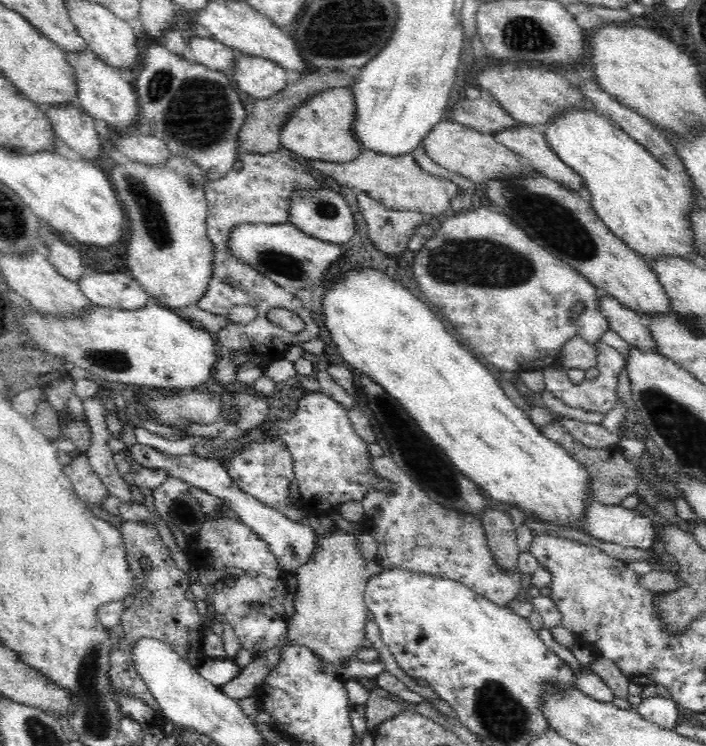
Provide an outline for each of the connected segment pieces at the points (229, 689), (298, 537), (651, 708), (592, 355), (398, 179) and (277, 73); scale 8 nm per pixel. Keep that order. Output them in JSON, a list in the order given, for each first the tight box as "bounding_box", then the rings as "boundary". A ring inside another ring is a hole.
[{"bounding_box":[220,648,282,700],"boundary":[[[276,648],[268,649],[264,653],[259,654],[259,657],[243,668],[234,680],[223,684],[220,687],[221,691],[226,696],[238,700],[252,696],[254,691],[263,684],[268,673],[271,673],[270,669],[280,662],[282,650]]]},{"bounding_box":[122,443,318,574],"boundary":[[[136,443],[131,448],[124,448],[122,456],[128,458],[127,454],[133,456],[133,460],[143,467],[152,469],[166,469],[168,476],[174,476],[186,481],[191,487],[200,488],[208,494],[213,494],[220,498],[228,508],[240,517],[243,524],[252,528],[252,531],[263,541],[268,544],[269,550],[273,556],[276,556],[278,565],[290,574],[292,571],[304,566],[316,554],[318,546],[318,536],[314,533],[311,526],[305,521],[296,523],[288,518],[284,513],[269,507],[260,502],[255,496],[244,492],[226,471],[226,467],[221,460],[204,460],[199,456],[190,455],[164,455],[152,449],[147,445]]]},{"bounding_box":[637,696,680,729],"boundary":[[[662,696],[643,698],[637,711],[644,719],[664,729],[674,729],[680,718],[674,700]]]},{"bounding_box":[559,336,597,370],"boundary":[[[573,336],[566,344],[563,344],[559,362],[566,369],[588,370],[597,364],[597,345],[586,342],[584,337]]]},{"bounding_box":[302,150,460,214],"boundary":[[[363,150],[355,159],[348,162],[326,162],[303,158],[302,163],[317,175],[330,177],[340,186],[353,191],[363,191],[386,208],[399,211],[442,214],[450,208],[451,201],[460,194],[460,189],[454,182],[436,177],[421,169],[411,153],[404,156],[386,156]]]},{"bounding_box":[234,53,287,99],"boundary":[[[236,53],[234,80],[250,98],[267,99],[287,86],[286,72],[276,62]]]}]

